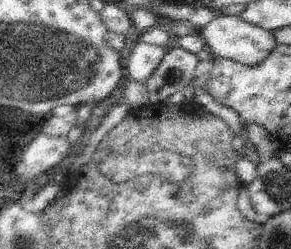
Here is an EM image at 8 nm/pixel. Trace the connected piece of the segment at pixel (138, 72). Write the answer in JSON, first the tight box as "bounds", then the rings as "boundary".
{"bounds":[127,43,170,82],"boundary":[[[139,43],[127,61],[127,76],[136,82],[150,82],[160,70],[170,49],[164,46]]]}

